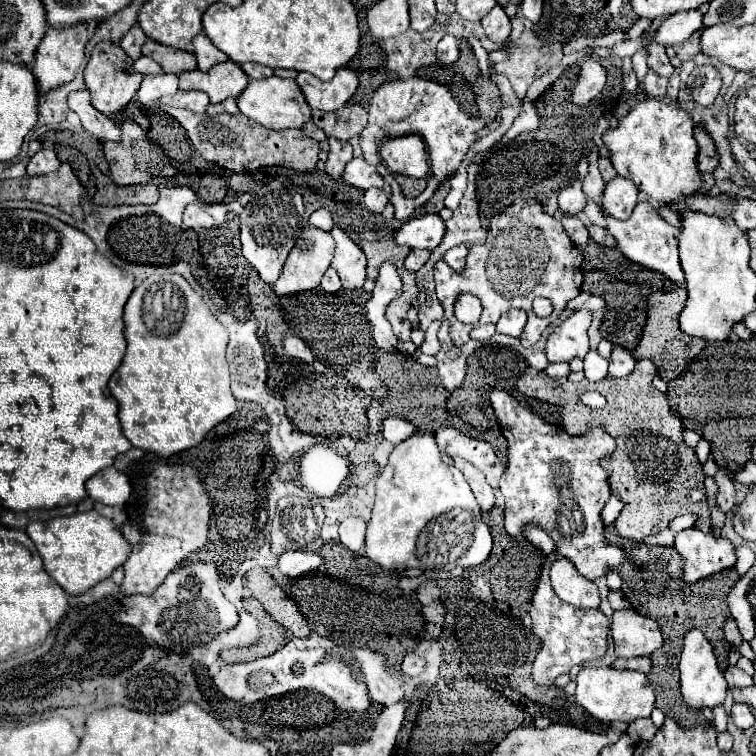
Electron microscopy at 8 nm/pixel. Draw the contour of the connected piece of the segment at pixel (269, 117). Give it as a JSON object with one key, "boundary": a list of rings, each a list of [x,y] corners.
{"boundary":[[[269,77],[261,81],[251,81],[247,89],[237,97],[237,105],[243,115],[249,119],[261,123],[267,129],[301,129],[303,123],[311,119],[311,107],[305,101],[305,95],[301,93],[295,79],[281,79],[281,77]]]}

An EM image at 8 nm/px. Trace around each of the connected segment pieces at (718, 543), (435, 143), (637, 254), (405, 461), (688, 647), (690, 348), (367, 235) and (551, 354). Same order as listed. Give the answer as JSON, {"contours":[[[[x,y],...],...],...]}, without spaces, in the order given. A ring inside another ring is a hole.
{"contours":[[[[697,527],[677,533],[675,549],[685,561],[685,581],[695,583],[735,565],[735,547],[729,539],[707,535]]],[[[409,77],[409,79],[397,79],[397,81],[389,81],[383,83],[371,99],[369,105],[369,123],[367,127],[361,131],[359,135],[359,143],[363,149],[363,157],[367,163],[375,165],[377,171],[383,175],[385,183],[391,187],[391,199],[389,203],[395,207],[395,219],[405,221],[413,215],[413,211],[417,207],[421,207],[431,195],[433,191],[447,179],[451,177],[457,167],[461,165],[461,161],[465,159],[469,147],[475,143],[477,139],[477,131],[489,127],[489,123],[485,123],[481,117],[471,117],[467,113],[463,113],[463,107],[459,107],[459,103],[453,99],[453,93],[449,87],[429,81],[429,79],[421,79],[421,77]],[[389,133],[421,133],[427,149],[429,149],[429,161],[431,161],[431,183],[427,185],[425,193],[409,199],[403,193],[397,193],[397,185],[391,181],[389,171],[383,169],[383,163],[379,159],[379,145],[383,141],[383,137],[389,137]]],[[[639,201],[635,205],[635,211],[629,219],[619,221],[619,219],[607,219],[607,229],[615,231],[615,241],[617,241],[617,249],[631,261],[659,271],[663,273],[669,281],[673,281],[675,285],[683,285],[685,277],[683,277],[683,269],[679,263],[679,255],[677,255],[677,227],[671,227],[661,215],[659,215],[659,207],[653,207],[649,201]]],[[[415,431],[393,449],[377,479],[377,499],[367,523],[367,557],[385,569],[419,569],[415,539],[427,531],[427,523],[431,523],[431,519],[439,519],[439,515],[447,515],[447,511],[455,511],[455,507],[475,511],[479,505],[463,473],[439,451],[433,431]]],[[[691,629],[683,639],[683,651],[679,657],[679,671],[681,671],[681,693],[689,707],[701,709],[701,707],[717,707],[725,701],[727,695],[727,681],[723,677],[723,671],[717,665],[715,651],[711,643],[705,639],[705,635],[699,629]]],[[[685,287],[651,293],[647,301],[647,325],[643,329],[643,337],[637,349],[633,349],[633,357],[647,357],[655,361],[655,365],[659,367],[659,377],[665,381],[673,381],[677,375],[683,375],[683,371],[687,371],[685,367],[689,367],[693,357],[697,357],[701,349],[707,345],[705,339],[695,339],[679,331],[679,313],[683,311],[685,301],[687,301]]],[[[301,191],[303,193],[303,201],[307,205],[307,215],[319,207],[325,207],[327,211],[331,211],[335,225],[339,225],[339,229],[343,229],[367,255],[367,277],[369,279],[377,279],[377,271],[381,267],[381,263],[391,261],[397,267],[403,265],[407,253],[411,251],[409,247],[401,247],[395,243],[395,225],[391,221],[387,221],[383,215],[373,215],[369,213],[361,203],[341,203],[329,197],[321,197],[321,195],[313,195],[311,191]]],[[[587,309],[575,311],[569,319],[561,321],[549,335],[547,359],[553,363],[569,363],[573,357],[583,359],[589,353],[587,329],[593,321],[593,313]]]]}

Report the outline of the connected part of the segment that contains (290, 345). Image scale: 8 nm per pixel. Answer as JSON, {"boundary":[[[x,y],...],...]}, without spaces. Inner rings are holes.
{"boundary":[[[287,335],[285,341],[283,341],[283,347],[287,351],[289,357],[295,357],[295,359],[301,359],[303,363],[313,363],[315,357],[311,355],[311,349],[295,335]]]}

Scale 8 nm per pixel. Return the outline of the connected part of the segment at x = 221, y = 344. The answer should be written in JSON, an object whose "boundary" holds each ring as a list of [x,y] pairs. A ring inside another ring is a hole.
{"boundary":[[[151,275],[139,285],[133,299],[125,305],[127,353],[109,381],[109,389],[119,401],[121,429],[131,445],[159,457],[171,457],[199,445],[215,425],[237,411],[237,401],[229,389],[229,365],[225,359],[229,335],[181,275]],[[155,293],[157,305],[151,303]]]}

